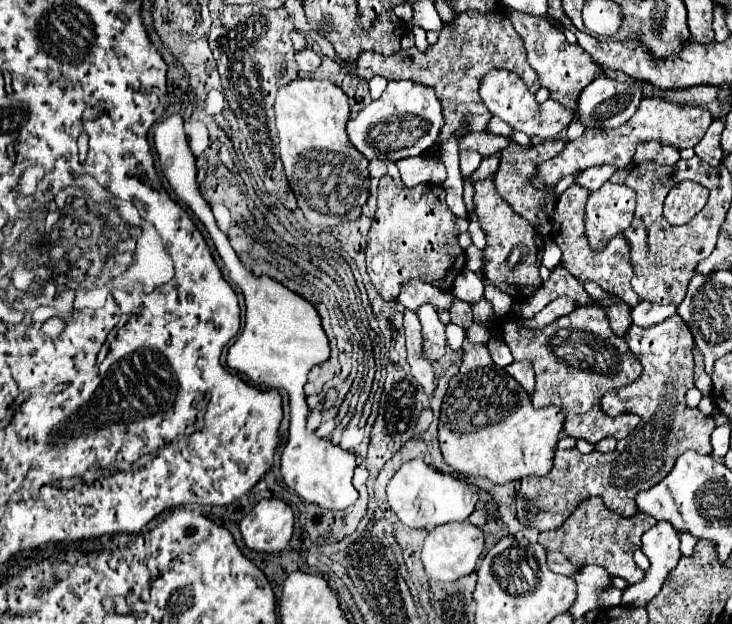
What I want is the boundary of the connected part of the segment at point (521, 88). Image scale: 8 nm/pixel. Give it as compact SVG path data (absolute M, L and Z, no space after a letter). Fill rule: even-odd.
M490 71L488 75L482 77L480 83L480 97L488 111L502 121L506 121L512 129L522 131L530 137L540 137L540 139L554 139L562 129L568 127L568 123L574 119L574 111L558 105L556 101L548 99L546 103L538 103L534 95L526 89L524 81L510 71Z

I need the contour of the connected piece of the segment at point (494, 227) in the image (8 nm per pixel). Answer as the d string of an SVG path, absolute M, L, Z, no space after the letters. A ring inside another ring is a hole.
M488 177L486 181L478 181L474 185L472 201L474 201L474 215L478 217L480 229L486 235L486 247L482 251L484 255L482 277L488 279L502 293L508 293L512 299L534 293L542 285L538 267L542 261L540 251L542 251L544 239L540 237L540 233L524 217L514 213L514 209L510 209L510 205L502 201L502 197L498 197L492 177Z

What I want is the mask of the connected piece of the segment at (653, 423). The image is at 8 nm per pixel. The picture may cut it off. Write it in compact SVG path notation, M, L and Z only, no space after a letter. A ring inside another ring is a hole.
M672 315L652 327L632 325L624 335L624 341L638 357L644 371L630 387L606 393L606 397L602 397L602 409L608 415L618 415L622 411L636 413L640 417L638 427L626 439L618 441L612 453L604 455L594 450L584 455L576 448L556 450L548 475L522 477L520 491L516 493L516 517L522 525L538 531L556 529L584 499L592 495L602 497L610 511L622 517L632 517L638 513L634 501L636 493L662 481L684 451L694 449L702 455L712 451L710 435L716 427L712 417L686 405L686 393L694 387L694 337L682 317Z

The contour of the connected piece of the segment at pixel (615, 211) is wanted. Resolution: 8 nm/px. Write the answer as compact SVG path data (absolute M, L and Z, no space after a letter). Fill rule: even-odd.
M606 181L600 189L592 191L586 201L586 237L594 253L602 251L612 237L622 233L634 215L634 191L626 185Z

